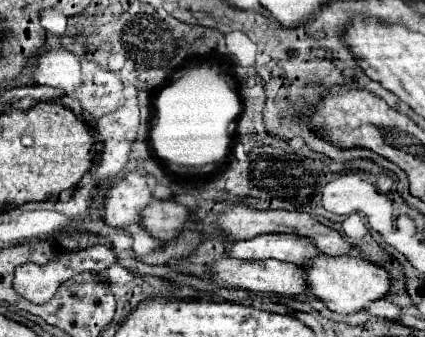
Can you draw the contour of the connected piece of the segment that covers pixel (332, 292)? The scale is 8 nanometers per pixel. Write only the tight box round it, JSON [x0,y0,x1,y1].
[302,255,390,315]

